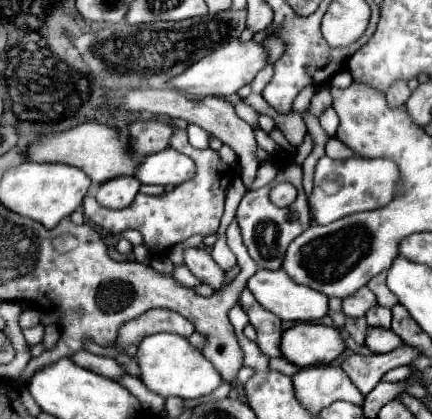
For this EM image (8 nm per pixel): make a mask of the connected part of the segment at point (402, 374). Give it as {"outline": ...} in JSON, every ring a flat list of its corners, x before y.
{"outline":[[398,367,398,369,392,369,392,371,384,373,382,381,404,381,404,379,410,377,410,373,412,373,410,367]]}

